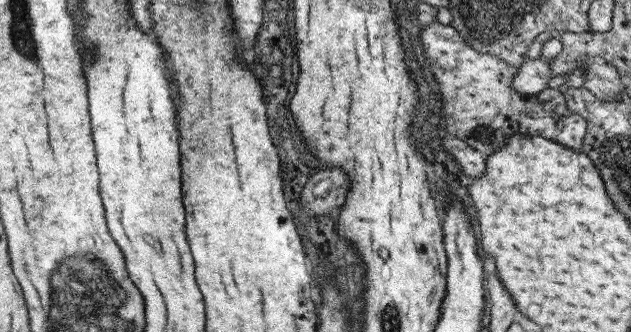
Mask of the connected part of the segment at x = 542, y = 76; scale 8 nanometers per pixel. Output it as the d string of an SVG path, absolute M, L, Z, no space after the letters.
M525 58L517 67L516 74L513 74L510 86L525 95L539 93L545 88L550 75L549 61L543 62L538 59Z

